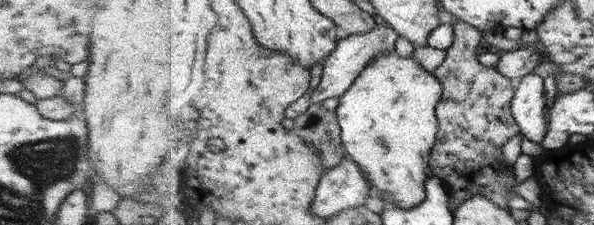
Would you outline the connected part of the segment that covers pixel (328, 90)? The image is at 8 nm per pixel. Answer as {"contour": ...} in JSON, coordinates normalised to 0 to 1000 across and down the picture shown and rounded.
{"contour":[[[646,93],[635,107],[625,138],[609,151],[593,151],[574,178],[571,209],[549,271],[542,360],[529,404],[522,453],[527,462],[547,453],[567,431],[577,436],[593,378],[603,356],[608,320],[640,240],[643,227],[668,222],[668,191],[675,151],[657,102]]]}

